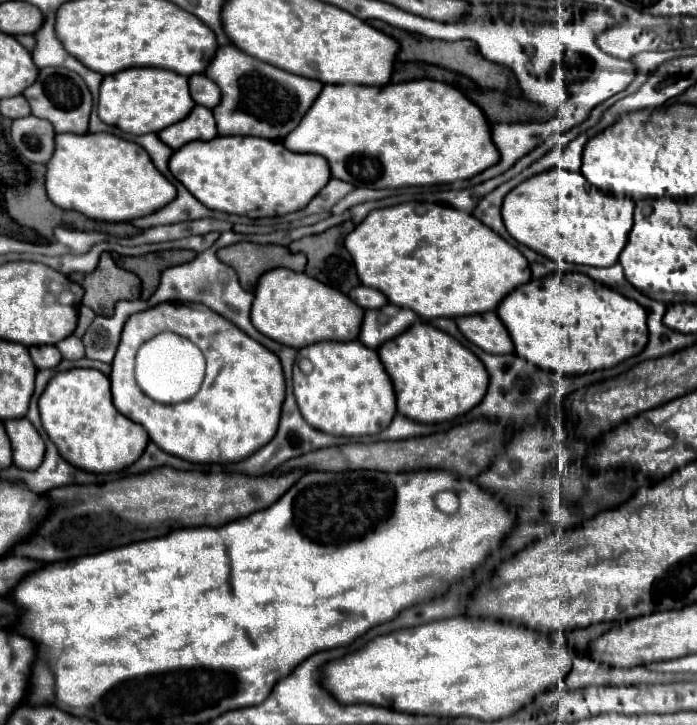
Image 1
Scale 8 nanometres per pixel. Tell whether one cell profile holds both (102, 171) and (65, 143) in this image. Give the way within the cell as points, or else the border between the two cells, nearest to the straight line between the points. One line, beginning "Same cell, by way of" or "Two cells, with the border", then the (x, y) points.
Same cell, by way of (87, 155)

